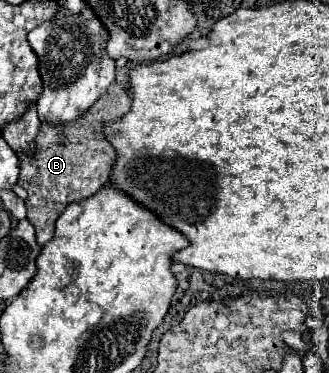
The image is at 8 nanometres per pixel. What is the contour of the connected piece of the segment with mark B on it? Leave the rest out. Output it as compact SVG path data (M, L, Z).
M113 83L93 107L87 111L81 119L71 123L69 127L51 127L41 125L41 131L37 135L37 153L35 157L27 157L25 153L19 155L19 185L29 193L25 205L27 205L27 219L33 223L37 231L37 241L45 245L49 239L53 239L55 221L65 211L65 207L73 201L81 201L85 197L91 197L97 189L107 185L109 171L113 169L113 161L117 159L115 147L111 147L107 135L103 135L103 127L113 123L115 119L121 119L125 113L129 113L131 107L131 95Z

